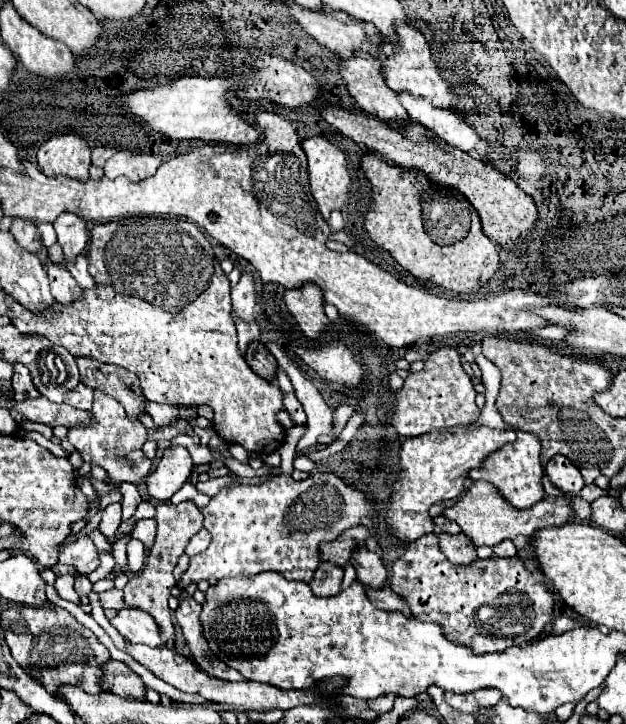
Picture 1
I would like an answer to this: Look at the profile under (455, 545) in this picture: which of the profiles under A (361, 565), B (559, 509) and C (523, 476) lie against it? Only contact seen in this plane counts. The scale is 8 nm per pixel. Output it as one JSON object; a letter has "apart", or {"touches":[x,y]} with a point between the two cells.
{"A":"apart","B":{"touches":[469,538]},"C":"apart"}

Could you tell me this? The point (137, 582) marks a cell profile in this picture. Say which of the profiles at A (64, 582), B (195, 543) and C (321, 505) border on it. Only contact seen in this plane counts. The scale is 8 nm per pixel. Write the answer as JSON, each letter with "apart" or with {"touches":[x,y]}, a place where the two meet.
{"A":"apart","B":{"touches":[190,538]},"C":{"touches":[202,516]}}

